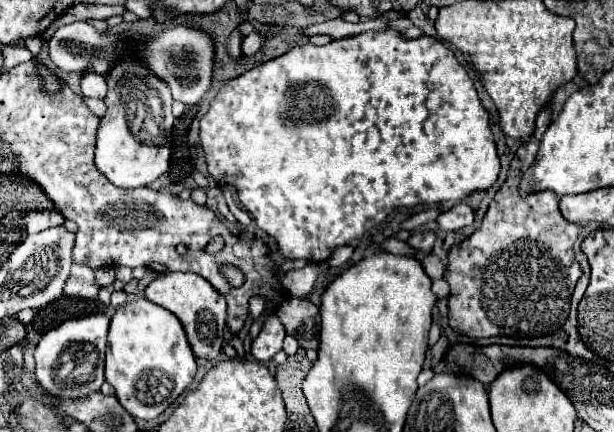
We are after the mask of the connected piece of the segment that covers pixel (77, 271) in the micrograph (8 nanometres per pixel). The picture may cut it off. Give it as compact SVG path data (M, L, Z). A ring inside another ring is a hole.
M82 264L72 266L72 274L64 284L64 294L78 298L96 298L100 286L94 282L94 270Z

